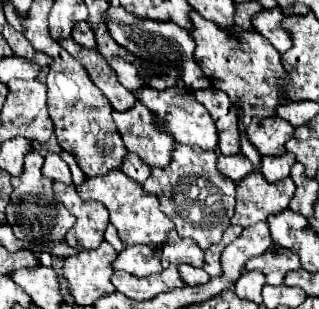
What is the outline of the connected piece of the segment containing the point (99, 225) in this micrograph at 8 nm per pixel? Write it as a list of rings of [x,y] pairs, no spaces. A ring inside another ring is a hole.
[[[54,183],[54,195],[62,205],[76,217],[76,223],[66,233],[66,243],[74,249],[96,249],[104,241],[108,227],[108,209],[100,207],[98,201],[84,201],[74,185]]]

